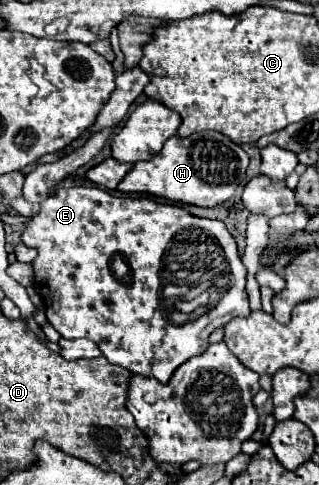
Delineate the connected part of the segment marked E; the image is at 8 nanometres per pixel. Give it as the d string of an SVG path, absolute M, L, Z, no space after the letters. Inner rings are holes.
M71 187L71 189L57 189L51 197L47 197L41 203L41 209L37 215L29 217L29 221L25 223L23 235L21 239L37 249L37 259L33 261L33 271L35 271L35 279L33 283L37 283L37 291L43 297L45 303L45 315L47 321L55 327L55 331L61 333L61 337L65 339L79 339L79 337L87 337L91 339L101 353L107 357L109 363L121 365L131 373L143 375L143 377L155 377L161 383L167 383L167 379L173 375L173 371L185 363L187 359L191 359L193 355L199 355L205 351L207 337L211 335L211 331L223 327L227 321L231 321L233 317L243 317L249 315L249 301L247 301L247 291L245 291L245 267L241 263L239 251L237 251L237 243L233 239L233 235L227 231L227 227L221 221L211 221L211 219L201 219L201 217L193 217L191 213L187 213L181 207L175 205L167 205L167 203L157 203L149 197L115 197L99 187ZM115 255L121 255L127 271L115 271L111 269L111 261Z

